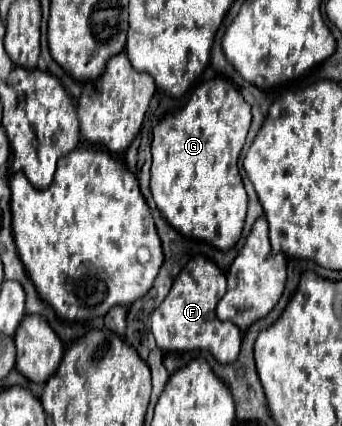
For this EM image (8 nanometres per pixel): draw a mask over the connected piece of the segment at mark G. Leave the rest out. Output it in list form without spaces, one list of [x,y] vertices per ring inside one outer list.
[[[210,79],[206,83],[202,83],[200,87],[194,89],[188,105],[178,111],[178,113],[172,113],[172,115],[166,115],[156,127],[153,129],[152,139],[152,179],[150,179],[150,191],[152,191],[152,199],[160,211],[160,215],[180,233],[184,233],[186,237],[194,237],[194,239],[202,239],[206,243],[210,243],[212,247],[220,249],[220,251],[228,251],[236,245],[236,241],[240,239],[242,235],[242,227],[244,227],[244,219],[246,219],[246,205],[248,205],[248,195],[246,195],[246,189],[242,185],[242,177],[240,177],[240,171],[238,171],[238,157],[240,157],[240,151],[242,151],[242,145],[246,141],[246,133],[248,133],[248,127],[250,127],[250,105],[242,99],[240,91],[232,85],[232,81],[228,79]]]

